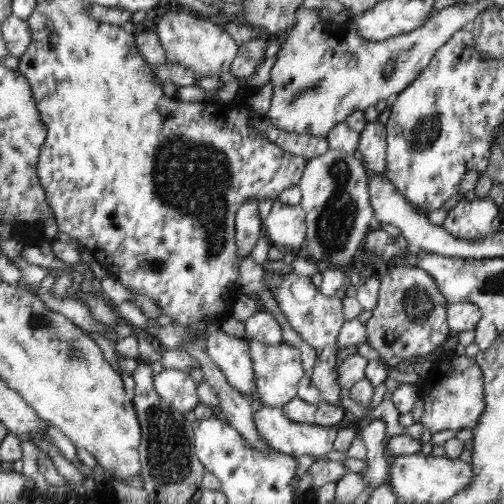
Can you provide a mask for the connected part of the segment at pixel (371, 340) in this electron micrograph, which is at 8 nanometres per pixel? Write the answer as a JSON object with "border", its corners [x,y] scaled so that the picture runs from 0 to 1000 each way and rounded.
{"border":[[[786,526],[774,528],[754,554],[750,603],[738,629],[724,641],[728,681],[762,714],[770,738],[778,738],[794,718],[813,714],[823,720],[829,710],[849,706],[901,665],[887,639],[891,601],[849,540],[825,530]]]}

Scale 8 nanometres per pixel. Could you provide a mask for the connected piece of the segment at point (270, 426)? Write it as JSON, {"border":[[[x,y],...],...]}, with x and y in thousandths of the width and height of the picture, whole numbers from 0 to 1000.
{"border":[[[528,804],[504,810],[500,829],[512,861],[540,891],[560,901],[579,901],[587,909],[603,903],[619,903],[635,913],[635,907],[645,907],[645,903],[663,893],[661,877],[667,873],[673,849],[669,845],[645,847],[627,839],[583,837],[567,829],[560,808],[534,808]]]}

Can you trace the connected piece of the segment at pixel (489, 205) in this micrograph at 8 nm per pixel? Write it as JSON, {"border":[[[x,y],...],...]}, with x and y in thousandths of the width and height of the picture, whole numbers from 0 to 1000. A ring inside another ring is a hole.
{"border":[[[970,391],[942,393],[933,401],[915,397],[891,417],[879,452],[903,472],[940,480],[978,460],[978,442],[992,417]]]}

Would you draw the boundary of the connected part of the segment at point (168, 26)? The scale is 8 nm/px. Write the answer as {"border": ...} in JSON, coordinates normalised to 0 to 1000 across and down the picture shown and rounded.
{"border":[[[361,20],[351,26],[327,26],[313,42],[310,65],[313,65],[313,77],[317,77],[321,93],[329,97],[331,123],[353,125],[393,145],[393,155],[415,147],[435,151],[437,143],[452,141],[474,93],[444,52],[427,50],[417,38],[409,38],[403,32],[381,30]]]}

